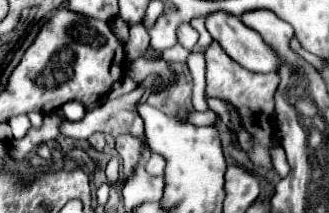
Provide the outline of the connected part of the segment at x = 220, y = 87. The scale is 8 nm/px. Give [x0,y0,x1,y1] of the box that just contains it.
[205,41,279,169]

